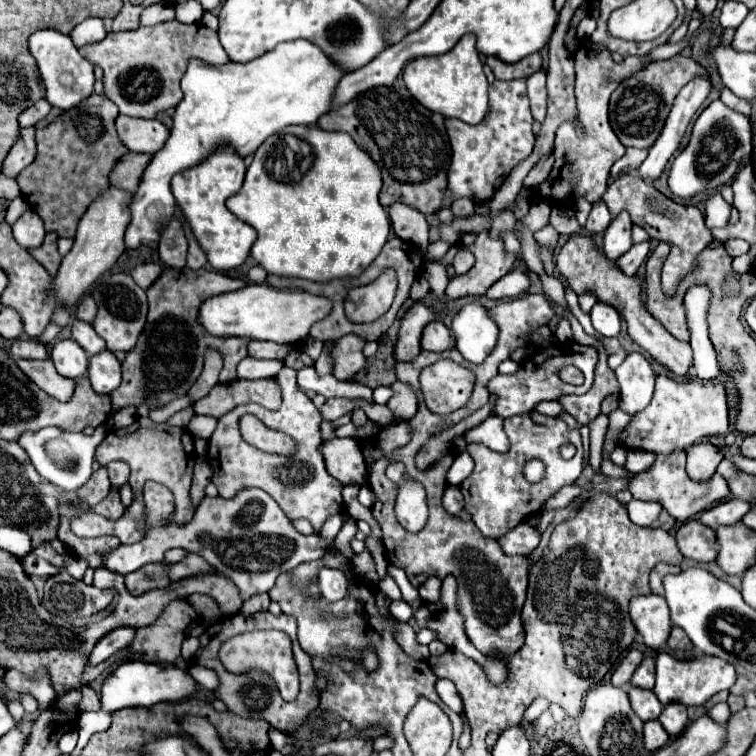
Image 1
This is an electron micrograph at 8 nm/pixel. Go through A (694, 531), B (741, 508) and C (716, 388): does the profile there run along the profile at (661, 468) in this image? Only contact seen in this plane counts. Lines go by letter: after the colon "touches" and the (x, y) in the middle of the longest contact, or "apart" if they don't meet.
A: touches (689, 518)
B: touches (709, 508)
C: touches (671, 452)

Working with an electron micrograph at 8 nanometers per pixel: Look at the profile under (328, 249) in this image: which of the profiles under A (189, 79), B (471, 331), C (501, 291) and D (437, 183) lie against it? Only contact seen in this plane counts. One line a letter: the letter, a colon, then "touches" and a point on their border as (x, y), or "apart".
A: touches (280, 131)
B: apart
C: apart
D: touches (366, 152)

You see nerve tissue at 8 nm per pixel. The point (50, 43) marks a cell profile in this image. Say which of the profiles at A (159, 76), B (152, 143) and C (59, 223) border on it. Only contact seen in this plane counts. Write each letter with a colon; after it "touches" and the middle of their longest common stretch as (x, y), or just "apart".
A: touches (85, 57)
B: apart
C: touches (80, 103)

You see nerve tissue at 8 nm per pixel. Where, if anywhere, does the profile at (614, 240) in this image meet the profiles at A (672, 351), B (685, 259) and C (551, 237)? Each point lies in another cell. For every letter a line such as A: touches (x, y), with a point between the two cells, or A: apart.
A: touches (608, 257)
B: touches (627, 213)
C: apart

